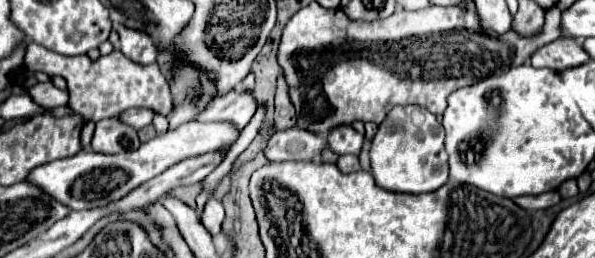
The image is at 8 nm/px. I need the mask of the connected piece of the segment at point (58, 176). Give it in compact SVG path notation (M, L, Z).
M190 122L182 124L176 130L168 130L164 134L158 134L156 138L144 142L138 150L128 154L98 154L94 150L82 150L76 156L52 160L48 164L36 166L30 170L26 182L34 184L36 188L42 188L48 196L54 196L60 204L66 204L70 210L88 210L88 208L100 208L114 200L124 198L130 190L144 184L146 180L162 174L170 166L200 156L206 152L216 152L224 146L232 146L240 138L240 130L234 128L234 124L226 122Z

